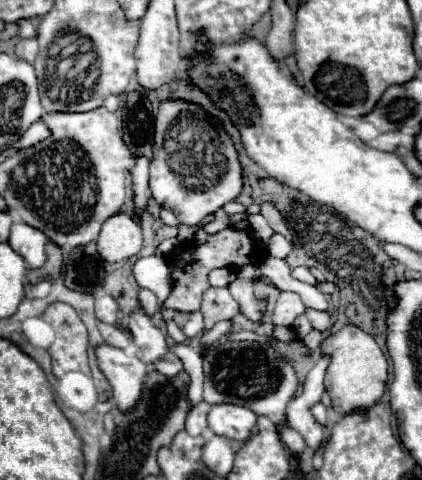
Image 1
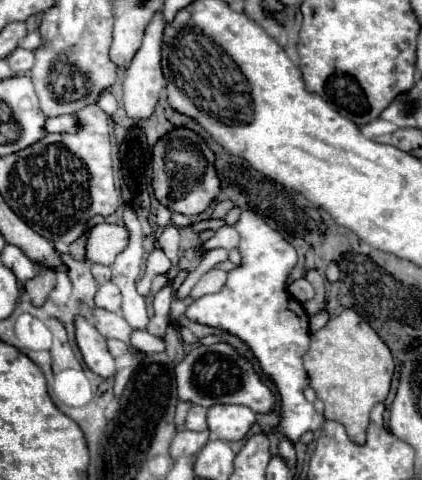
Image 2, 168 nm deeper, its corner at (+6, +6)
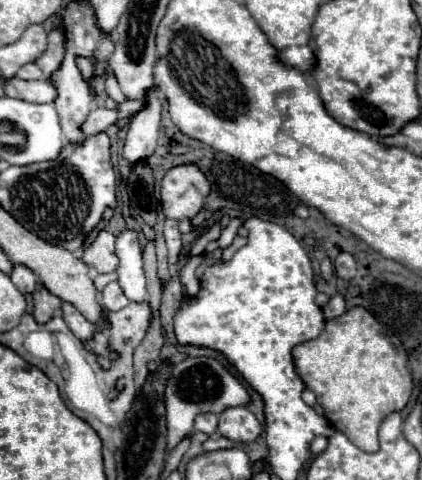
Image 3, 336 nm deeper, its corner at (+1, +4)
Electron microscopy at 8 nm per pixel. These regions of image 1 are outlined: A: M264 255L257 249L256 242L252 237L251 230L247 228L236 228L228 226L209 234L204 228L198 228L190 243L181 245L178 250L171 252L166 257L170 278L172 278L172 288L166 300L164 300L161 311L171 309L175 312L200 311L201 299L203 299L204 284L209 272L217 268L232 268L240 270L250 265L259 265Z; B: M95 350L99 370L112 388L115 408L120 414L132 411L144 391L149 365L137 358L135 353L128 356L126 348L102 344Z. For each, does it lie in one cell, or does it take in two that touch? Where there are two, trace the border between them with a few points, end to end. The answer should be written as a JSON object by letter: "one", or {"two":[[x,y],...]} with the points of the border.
{"A":"one","B":"one"}

